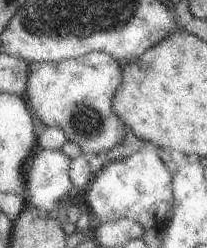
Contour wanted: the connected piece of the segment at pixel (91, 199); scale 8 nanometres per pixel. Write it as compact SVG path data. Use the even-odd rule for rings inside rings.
M132 152L126 158L106 162L106 165L94 174L85 191L88 201L87 211L100 219L101 223L125 217L134 220L142 230L148 230L148 228L162 230L167 224L167 213L172 208L171 173L166 168L166 164L162 162L162 158L153 152Z

